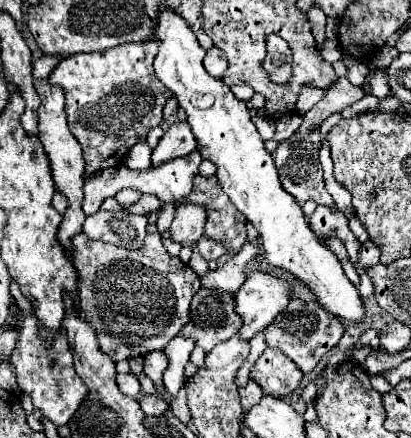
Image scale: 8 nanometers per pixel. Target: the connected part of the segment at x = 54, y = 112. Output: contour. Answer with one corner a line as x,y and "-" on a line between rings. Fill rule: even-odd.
47,81
35,83
35,89
41,97
41,107
39,107
39,139
45,147
45,153
51,161
51,173
53,173
53,181
55,187
69,199
69,207
63,215
61,227
57,231
57,239
63,245
63,249
67,251
67,255
71,255
71,239
81,233
83,221
85,221
85,211
83,211
83,183
85,183
85,163
83,163
83,151
79,147
79,141
75,141
75,137
71,135
69,127
67,127
67,115
65,115
65,97
61,87
53,87

